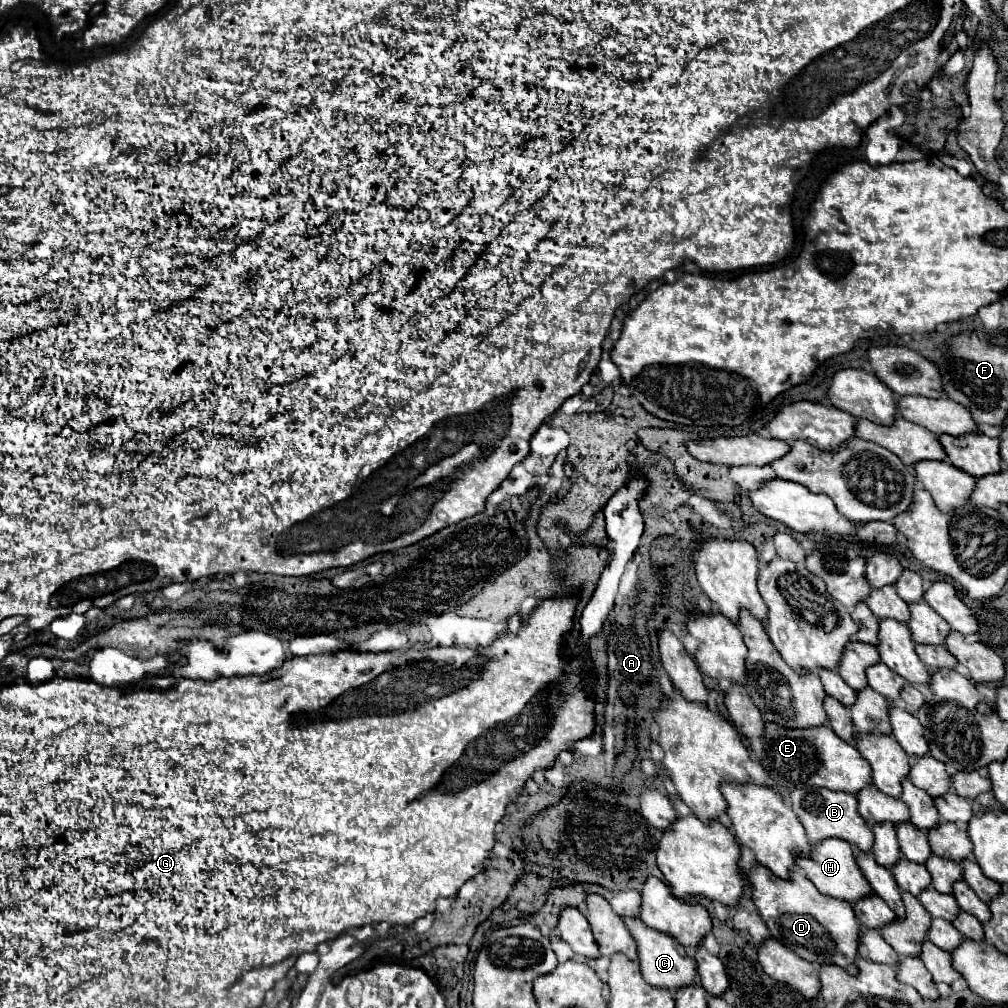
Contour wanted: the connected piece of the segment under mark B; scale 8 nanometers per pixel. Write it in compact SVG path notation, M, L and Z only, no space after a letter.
M795 788L789 796L793 812L799 816L801 824L807 830L807 838L811 844L823 840L823 838L841 838L849 844L857 846L863 852L869 852L873 846L873 832L867 826L867 822L857 812L857 800L853 794L847 792L833 792L827 788Z

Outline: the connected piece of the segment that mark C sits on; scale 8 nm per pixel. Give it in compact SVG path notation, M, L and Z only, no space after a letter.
M625 916L623 920L625 920L625 926L629 928L631 936L637 942L637 956L641 962L641 972L643 972L643 978L651 986L677 990L681 986L689 986L695 982L695 960L693 960L691 952L685 950L685 946L677 946L677 942L673 942L673 938L669 938L669 934L649 930L649 926L645 926L645 922L641 922L641 918Z

